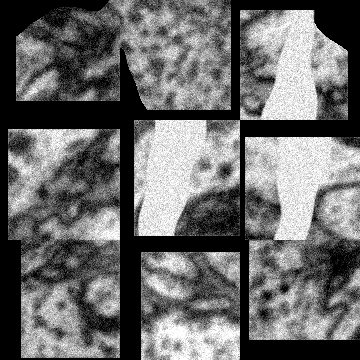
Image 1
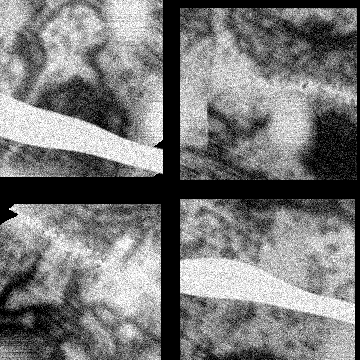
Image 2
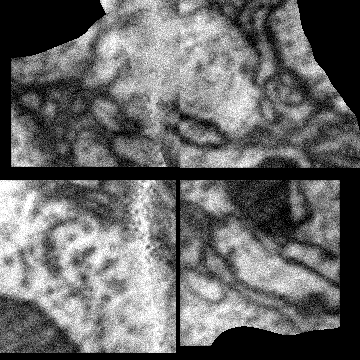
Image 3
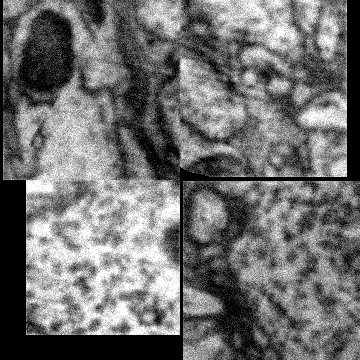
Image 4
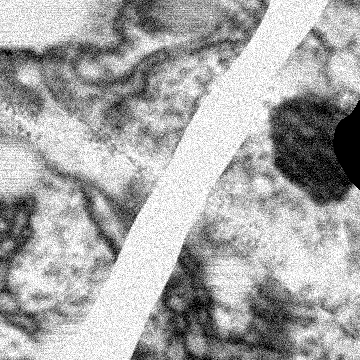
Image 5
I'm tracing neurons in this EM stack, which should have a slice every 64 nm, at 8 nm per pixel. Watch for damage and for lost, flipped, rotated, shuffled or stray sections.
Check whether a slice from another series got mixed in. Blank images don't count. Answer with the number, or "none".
none

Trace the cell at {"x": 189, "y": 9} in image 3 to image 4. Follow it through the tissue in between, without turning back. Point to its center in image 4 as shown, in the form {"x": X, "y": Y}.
{"x": 258, "y": 56}

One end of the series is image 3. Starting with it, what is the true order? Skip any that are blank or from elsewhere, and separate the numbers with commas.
3, 5, 2, 4, 1

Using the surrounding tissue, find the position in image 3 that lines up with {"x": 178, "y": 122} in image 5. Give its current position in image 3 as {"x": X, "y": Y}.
{"x": 106, "y": 307}

